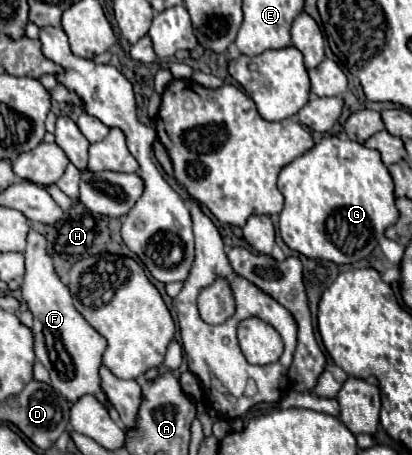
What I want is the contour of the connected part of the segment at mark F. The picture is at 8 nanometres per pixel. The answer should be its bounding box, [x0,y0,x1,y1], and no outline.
[22,230,108,406]

